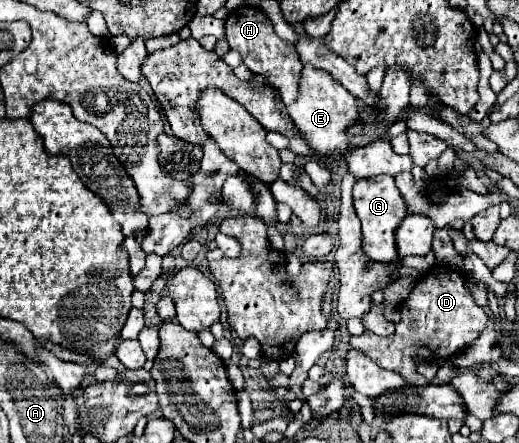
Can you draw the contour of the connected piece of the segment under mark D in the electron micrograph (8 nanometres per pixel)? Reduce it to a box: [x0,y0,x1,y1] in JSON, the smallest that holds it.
[351,271,487,385]

